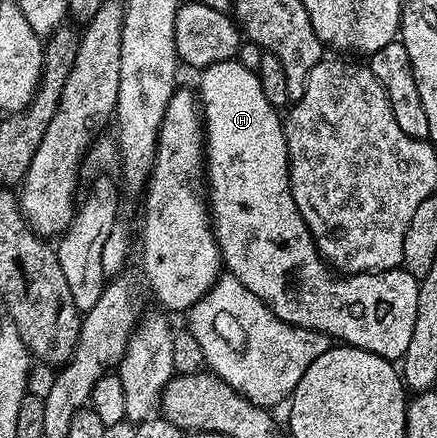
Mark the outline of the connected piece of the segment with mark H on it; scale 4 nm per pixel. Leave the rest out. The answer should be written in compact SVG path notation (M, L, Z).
M232 60L208 66L202 74L197 94L203 105L201 113L205 123L205 198L209 203L211 231L226 273L245 284L245 288L249 288L249 292L253 292L253 296L257 296L283 322L290 322L300 330L316 330L330 336L336 343L356 346L388 360L402 359L413 336L420 279L402 268L331 278L332 267L319 257L309 228L291 195L284 119L265 96L258 73L245 68L238 60Z

